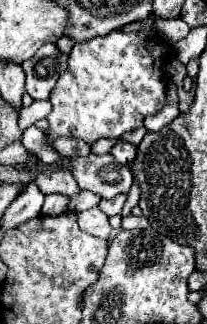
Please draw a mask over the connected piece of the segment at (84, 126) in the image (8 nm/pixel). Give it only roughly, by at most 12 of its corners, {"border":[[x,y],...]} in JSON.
{"border":[[74,44],[46,142],[92,146],[166,104],[170,44]]}

